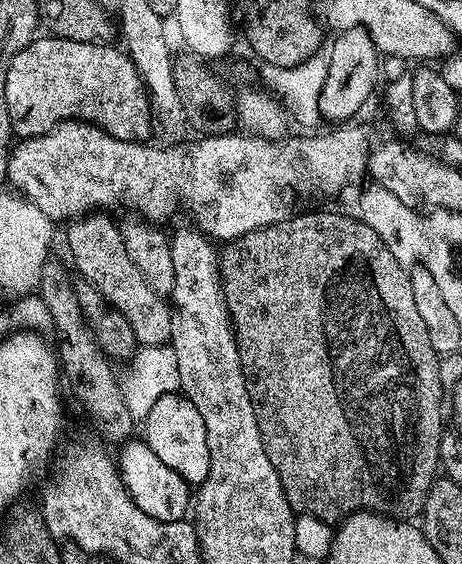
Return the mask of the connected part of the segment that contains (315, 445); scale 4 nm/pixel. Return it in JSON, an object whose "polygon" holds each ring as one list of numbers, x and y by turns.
{"polygon":[[319,212,316,216,291,214,286,220,226,241,219,252,219,281,223,283,225,306,235,332,249,402,253,402,253,414,261,430,261,442,281,478,289,506,300,516,312,515,330,526,338,525,354,512,375,512,407,522,422,513,425,498,441,468,439,443,445,435,445,392,443,396,443,380,439,377,441,356,433,350,429,330,421,322,408,269,395,259,390,247,370,226,351,216,342,216,339,212]]}

